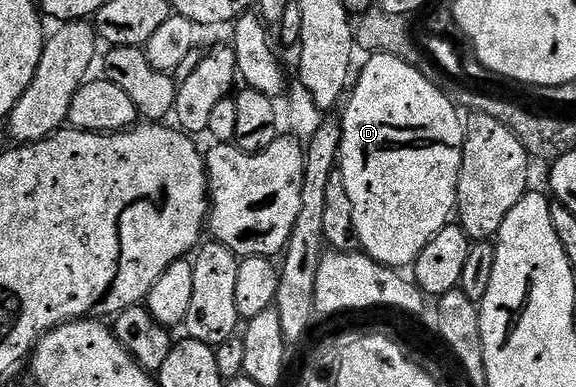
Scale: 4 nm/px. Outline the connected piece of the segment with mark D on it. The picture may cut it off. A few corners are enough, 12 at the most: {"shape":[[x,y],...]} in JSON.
{"shape":[[366,57],[337,171],[358,247],[403,270],[457,212],[464,121]]}

